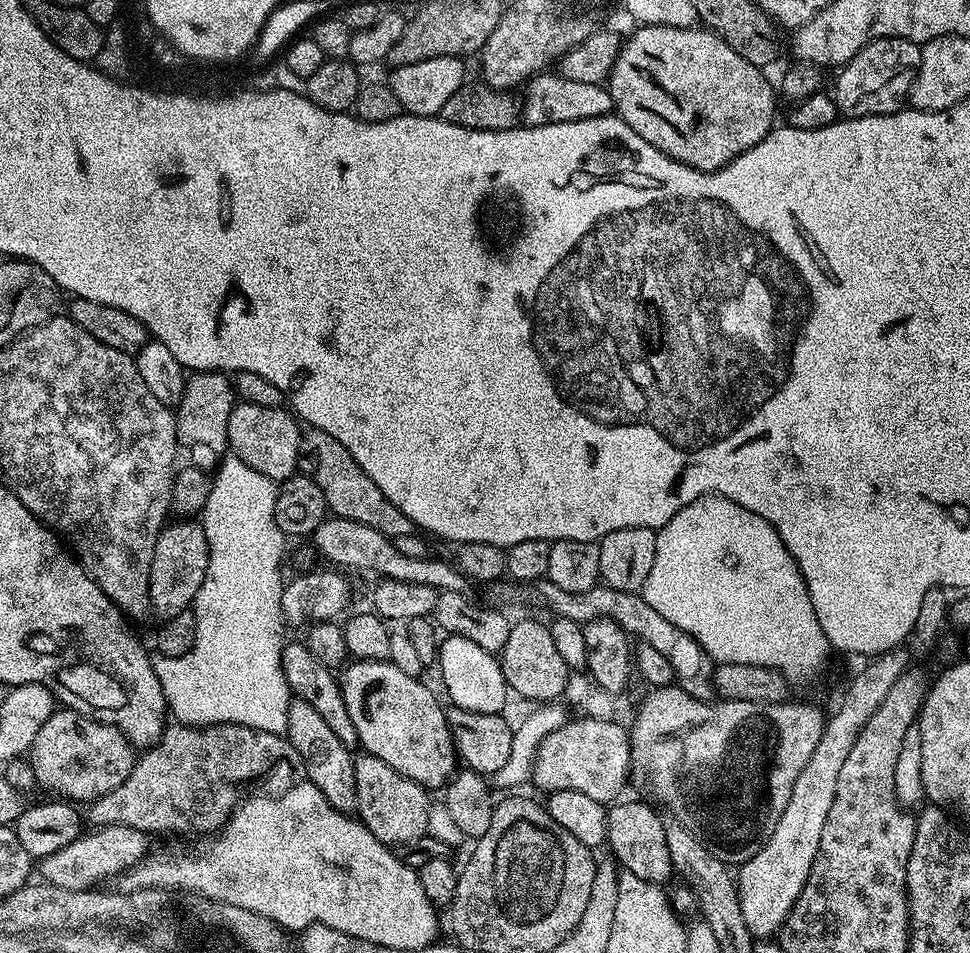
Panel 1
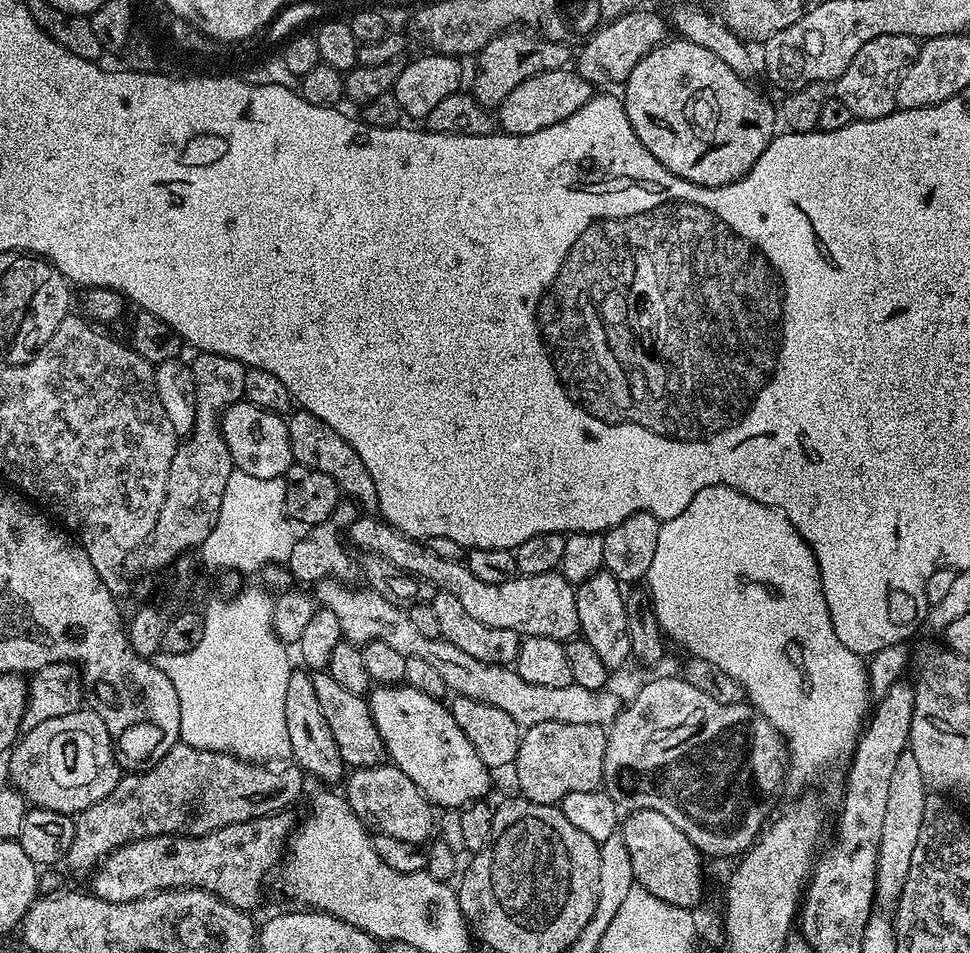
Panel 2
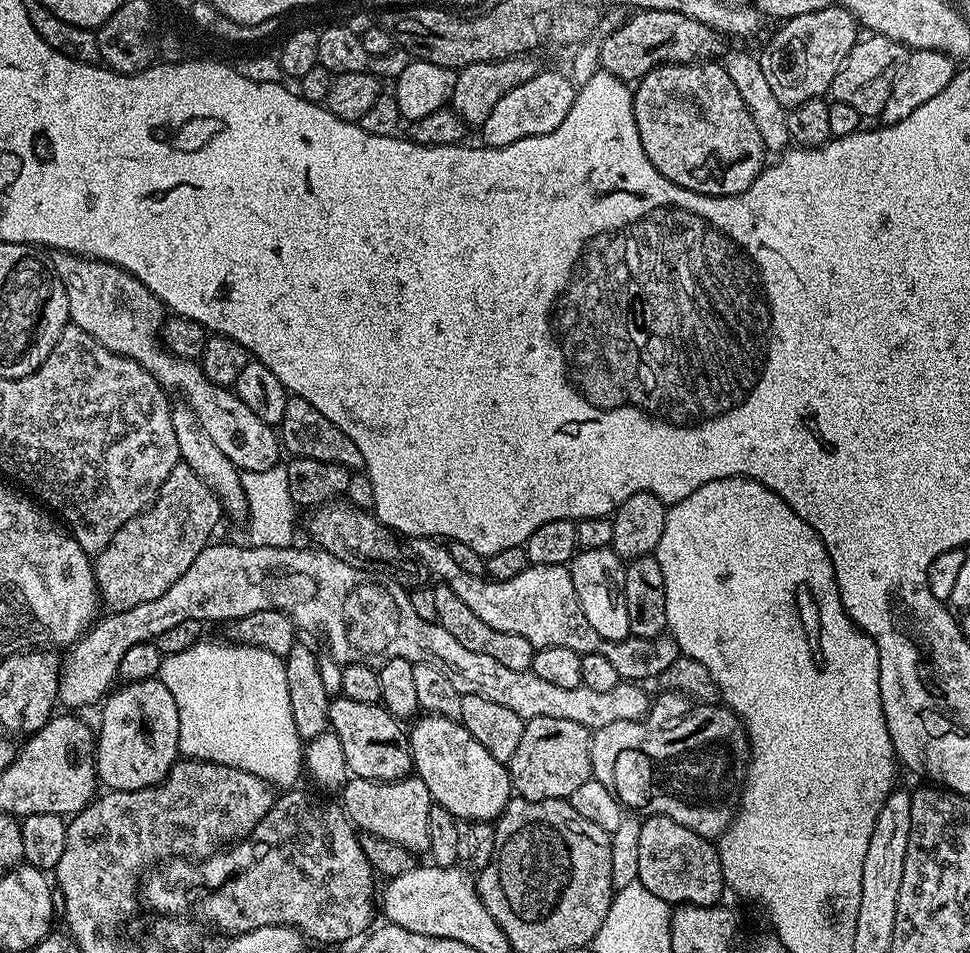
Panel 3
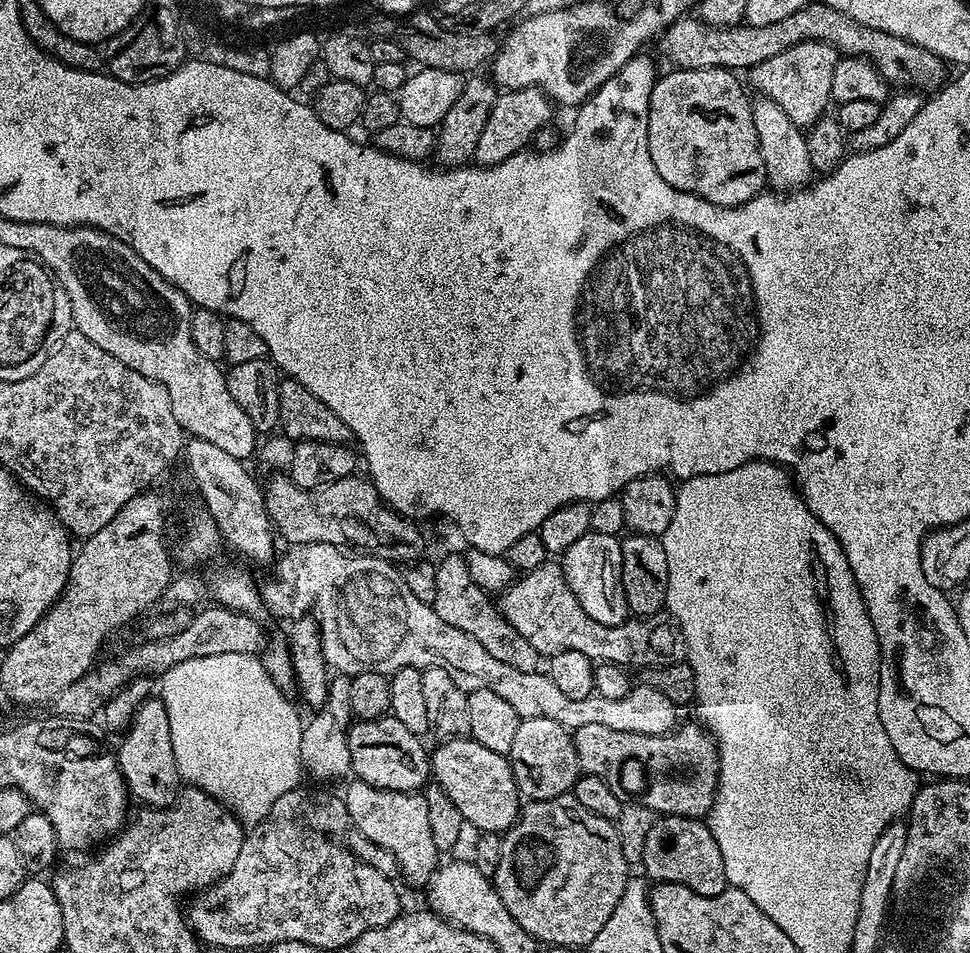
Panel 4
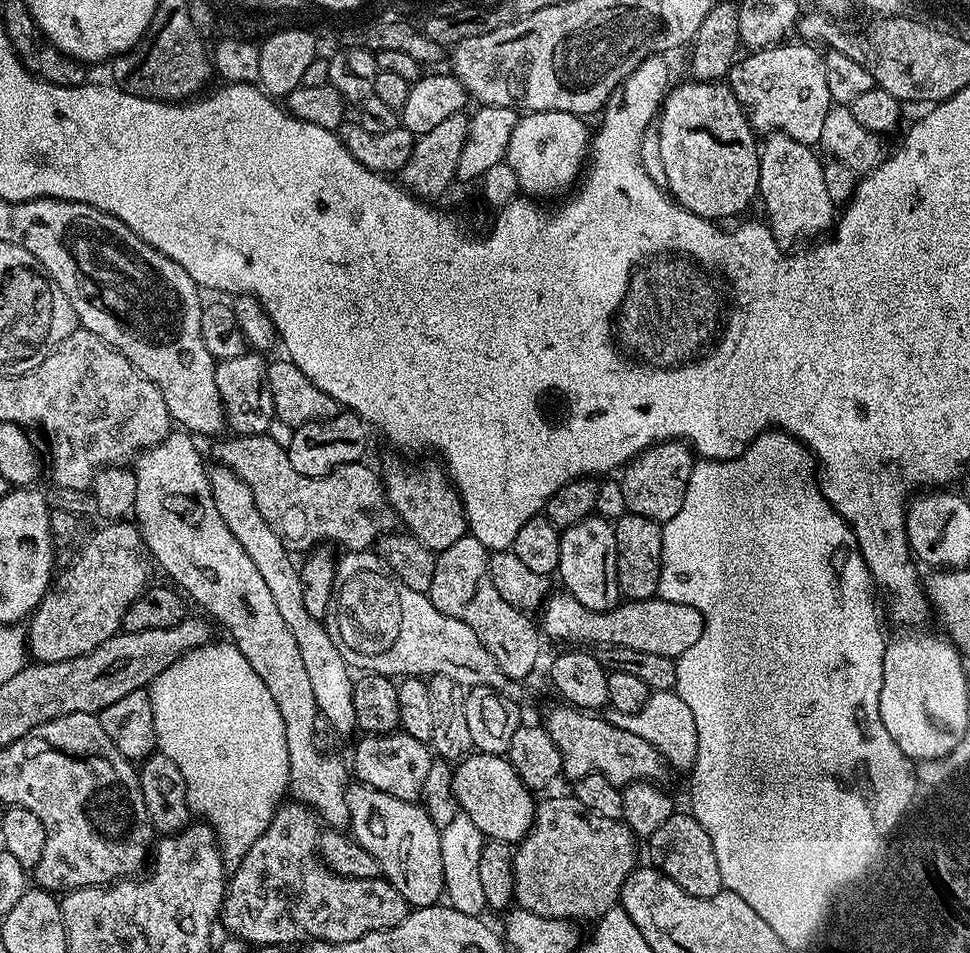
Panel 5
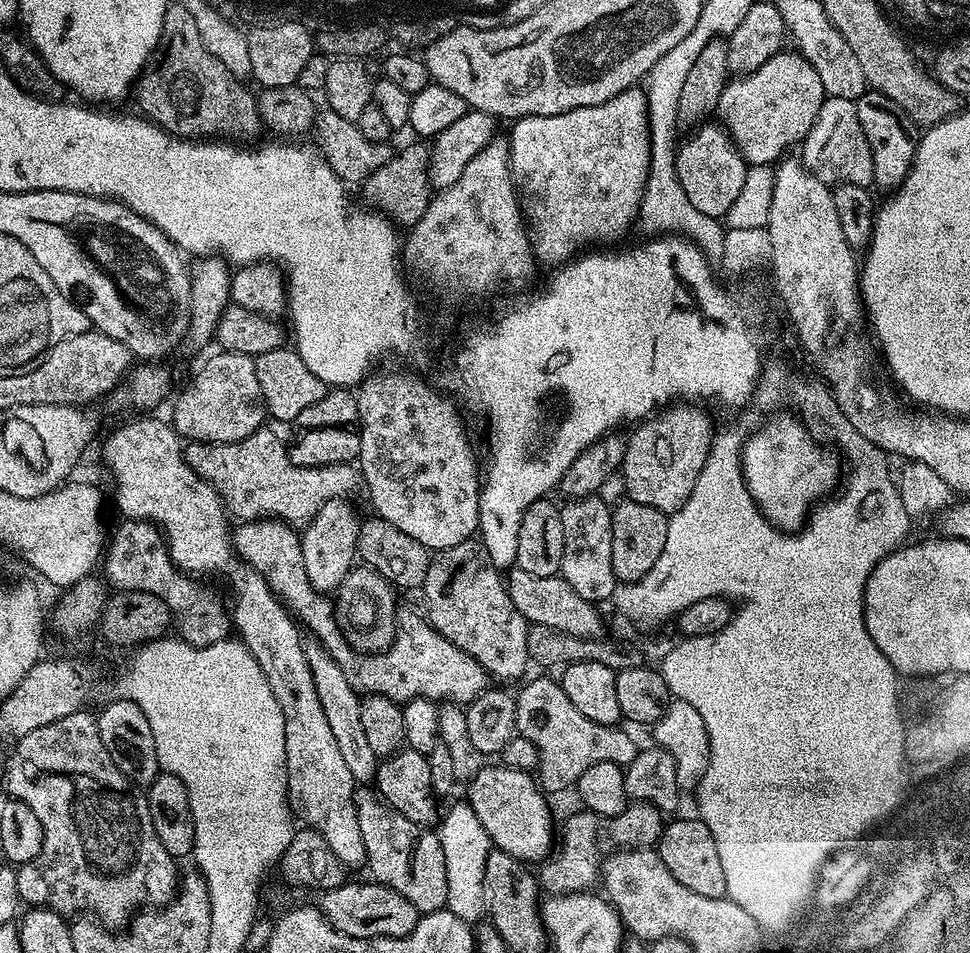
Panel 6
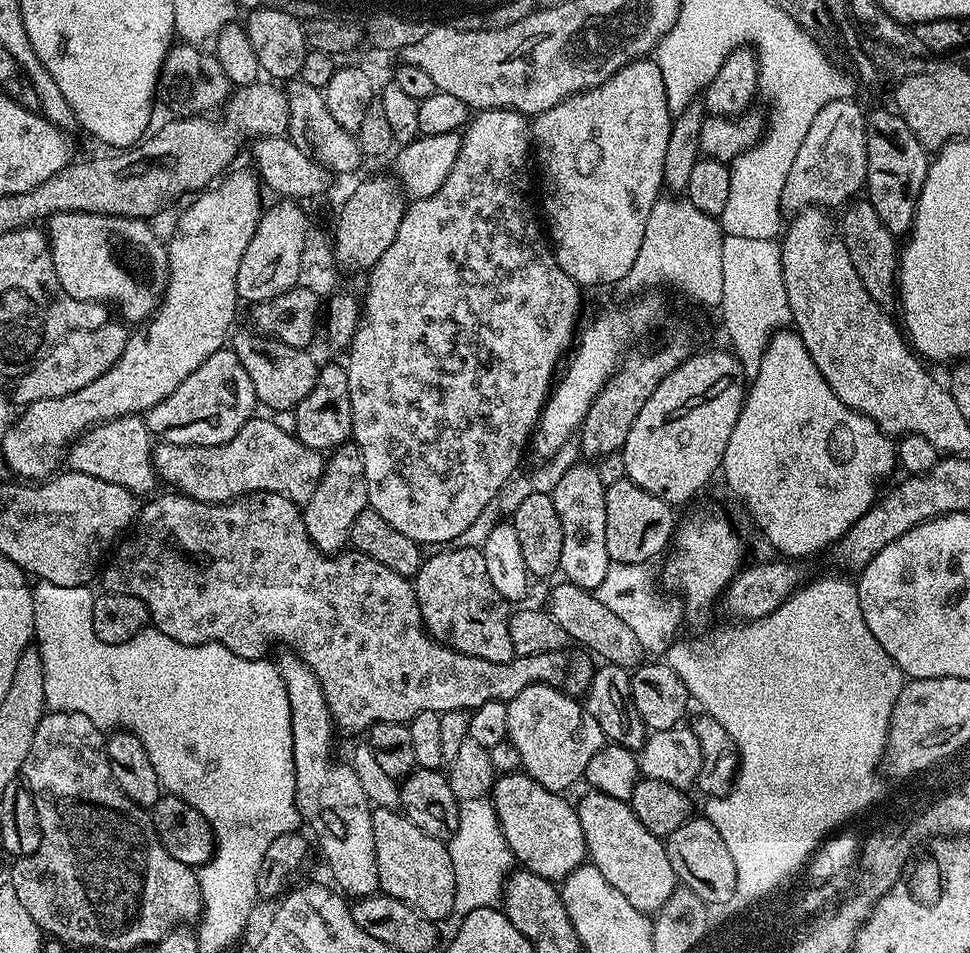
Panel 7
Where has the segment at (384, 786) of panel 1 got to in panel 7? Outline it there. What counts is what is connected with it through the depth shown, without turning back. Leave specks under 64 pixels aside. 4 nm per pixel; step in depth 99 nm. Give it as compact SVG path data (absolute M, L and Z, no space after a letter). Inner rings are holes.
M391 808L372 809L372 829L374 830L374 842L376 843L376 861L378 862L378 878L380 879L380 892L386 896L393 896L402 902L406 902L406 906L410 906L418 915L423 916L425 920L433 922L441 922L448 915L453 915L454 912L454 866L450 862L450 854L448 853L448 846L445 841L438 838L430 838L430 834L422 834L422 830L418 830L418 826L414 826L414 822L410 822L408 817L399 810Z

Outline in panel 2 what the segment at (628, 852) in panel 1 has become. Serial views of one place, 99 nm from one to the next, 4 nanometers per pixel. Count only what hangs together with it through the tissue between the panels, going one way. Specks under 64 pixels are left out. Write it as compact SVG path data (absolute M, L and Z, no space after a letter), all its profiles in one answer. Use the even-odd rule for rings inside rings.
M637 808L629 811L622 820L622 835L626 850L630 850L630 866L634 866L634 878L639 887L650 890L654 898L670 902L679 908L695 909L695 904L704 896L705 857L682 834L666 814L658 810Z

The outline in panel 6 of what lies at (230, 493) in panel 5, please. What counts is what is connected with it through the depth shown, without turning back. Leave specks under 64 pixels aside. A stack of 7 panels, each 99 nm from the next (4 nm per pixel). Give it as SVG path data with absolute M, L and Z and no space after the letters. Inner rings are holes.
M308 638L304 640L303 652L306 654L306 662L310 665L310 672L314 677L314 686L317 687L318 698L321 699L322 710L329 720L330 730L338 741L338 750L341 757L349 767L350 774L357 785L368 786L376 779L376 765L378 757L366 739L362 727L361 697L353 690L346 680L342 668L338 666L329 651L322 646L320 640Z

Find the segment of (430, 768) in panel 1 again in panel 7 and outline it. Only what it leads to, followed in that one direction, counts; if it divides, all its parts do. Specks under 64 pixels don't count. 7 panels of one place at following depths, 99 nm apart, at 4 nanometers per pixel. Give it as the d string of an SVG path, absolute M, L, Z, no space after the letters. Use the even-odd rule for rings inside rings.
M523 771L509 772L497 775L496 783L493 784L490 799L498 816L498 822L502 826L502 834L510 846L513 857L520 860L525 869L542 878L553 882L563 881L575 868L585 863L586 853L584 851L584 835L582 826L578 823L578 814L575 807L564 801L565 797L559 792L546 790L534 778L530 778Z

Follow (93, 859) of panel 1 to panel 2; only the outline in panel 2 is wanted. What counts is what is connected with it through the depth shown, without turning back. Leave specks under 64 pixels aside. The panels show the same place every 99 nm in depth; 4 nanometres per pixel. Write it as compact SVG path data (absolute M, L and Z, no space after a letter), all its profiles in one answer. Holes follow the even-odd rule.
M288 810L274 812L270 816L261 816L259 820L247 820L219 828L205 836L147 836L141 840L129 840L121 848L109 852L96 865L90 876L91 895L106 902L130 902L166 888L200 888L204 892L213 892L236 908L252 910L260 900L260 876L281 863L286 852L286 841L293 835L294 820L292 824L290 813Z

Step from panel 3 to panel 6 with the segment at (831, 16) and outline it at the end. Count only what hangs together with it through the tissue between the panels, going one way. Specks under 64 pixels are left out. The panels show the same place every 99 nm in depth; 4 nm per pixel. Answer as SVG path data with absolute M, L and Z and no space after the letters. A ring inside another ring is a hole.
M782 50L777 56L762 62L758 70L729 79L722 90L722 98L718 98L715 115L750 166L775 165L791 144L799 145L804 141L826 98L818 70L814 70L799 51L788 51Z

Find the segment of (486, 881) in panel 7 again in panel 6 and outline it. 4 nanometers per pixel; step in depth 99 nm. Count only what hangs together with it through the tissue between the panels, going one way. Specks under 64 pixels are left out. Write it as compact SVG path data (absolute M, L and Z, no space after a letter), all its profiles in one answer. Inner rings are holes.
M466 802L452 804L443 813L438 824L438 835L442 846L442 858L446 858L446 898L447 911L458 914L471 925L476 920L484 920L488 915L488 899L486 898L486 860L494 851L491 837L486 834L482 822L478 822L478 814Z

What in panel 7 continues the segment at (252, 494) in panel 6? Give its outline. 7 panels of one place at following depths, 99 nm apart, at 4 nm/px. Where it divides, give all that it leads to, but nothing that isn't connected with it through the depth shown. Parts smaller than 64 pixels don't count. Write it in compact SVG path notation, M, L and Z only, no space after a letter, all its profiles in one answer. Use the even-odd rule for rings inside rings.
M271 418L248 420L230 442L218 446L160 442L152 450L157 477L175 491L204 504L226 504L252 492L273 492L289 496L303 506L324 477L325 463L325 453L310 450L293 433L281 430Z

